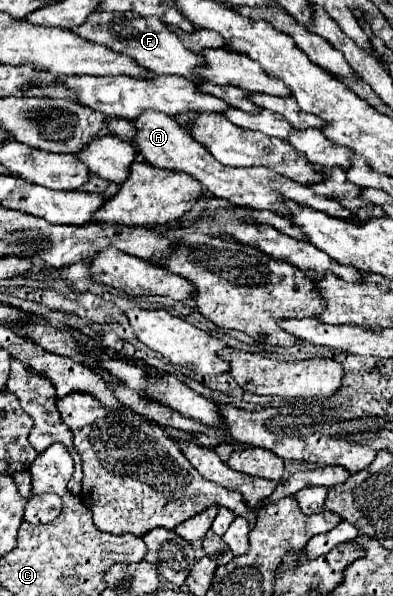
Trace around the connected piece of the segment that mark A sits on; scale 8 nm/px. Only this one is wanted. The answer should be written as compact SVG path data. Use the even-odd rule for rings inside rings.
M145 111L143 115L139 115L139 119L135 119L135 127L137 127L135 143L147 163L151 163L153 167L187 173L193 179L197 179L205 191L209 191L215 197L227 199L233 205L251 207L251 209L269 209L279 215L289 215L287 207L283 207L283 199L293 199L295 203L299 203L303 207L325 211L331 217L351 219L351 213L343 205L339 205L335 199L315 195L309 187L295 183L293 179L283 177L275 171L269 171L265 167L225 167L225 165L217 163L217 159L213 159L213 155L209 155L209 151L205 151L205 147L201 147L201 143L197 143L193 137L189 137L185 127L181 127L173 117L169 117L165 113Z

